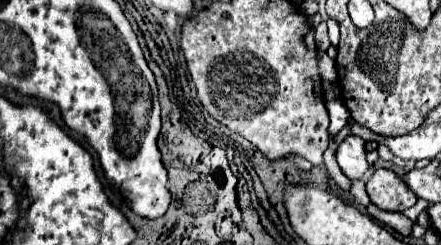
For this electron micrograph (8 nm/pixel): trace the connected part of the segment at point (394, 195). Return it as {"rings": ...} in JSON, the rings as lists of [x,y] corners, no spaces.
{"rings":[[[377,169],[367,181],[367,193],[377,207],[387,211],[405,211],[417,201],[409,185],[391,169]]]}

